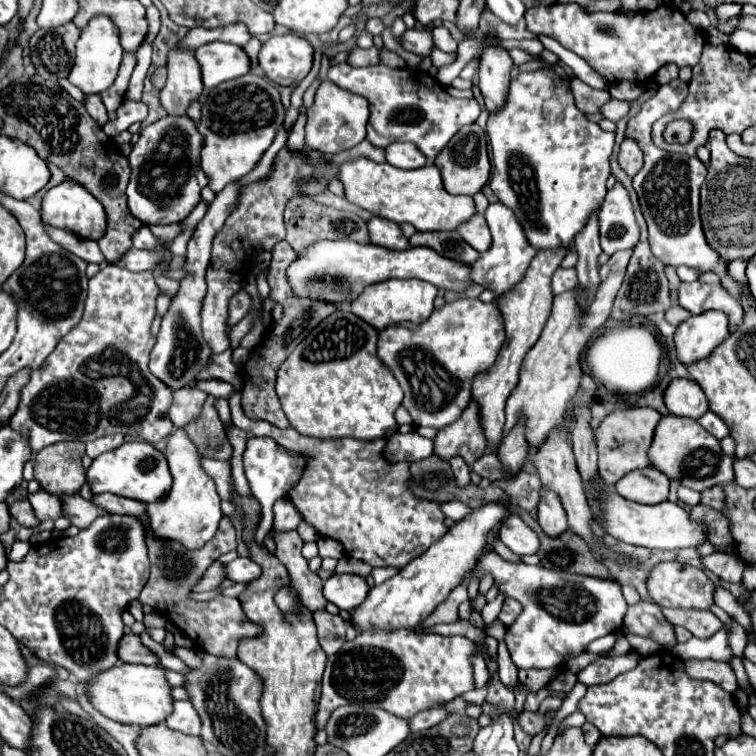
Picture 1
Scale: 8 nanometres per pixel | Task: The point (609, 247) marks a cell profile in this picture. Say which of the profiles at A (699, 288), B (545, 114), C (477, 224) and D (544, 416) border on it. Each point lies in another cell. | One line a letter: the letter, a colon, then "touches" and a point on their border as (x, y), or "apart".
A: apart
B: touches (603, 201)
C: apart
D: touches (620, 251)

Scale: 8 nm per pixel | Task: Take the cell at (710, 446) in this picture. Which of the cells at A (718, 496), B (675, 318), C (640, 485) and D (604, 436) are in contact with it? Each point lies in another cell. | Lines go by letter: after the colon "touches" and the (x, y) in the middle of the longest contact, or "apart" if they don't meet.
A: touches (712, 487)
B: apart
C: touches (660, 470)
D: touches (652, 440)

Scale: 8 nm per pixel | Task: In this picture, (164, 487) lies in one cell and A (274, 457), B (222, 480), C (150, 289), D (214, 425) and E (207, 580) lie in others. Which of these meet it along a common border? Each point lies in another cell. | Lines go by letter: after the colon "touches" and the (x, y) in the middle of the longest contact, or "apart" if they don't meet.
A: apart
B: apart
C: touches (142, 439)
D: apart
E: apart

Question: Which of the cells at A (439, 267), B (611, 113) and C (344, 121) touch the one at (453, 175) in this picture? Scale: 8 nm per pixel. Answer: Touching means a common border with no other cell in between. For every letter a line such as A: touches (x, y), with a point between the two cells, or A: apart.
A: apart
B: apart
C: apart

